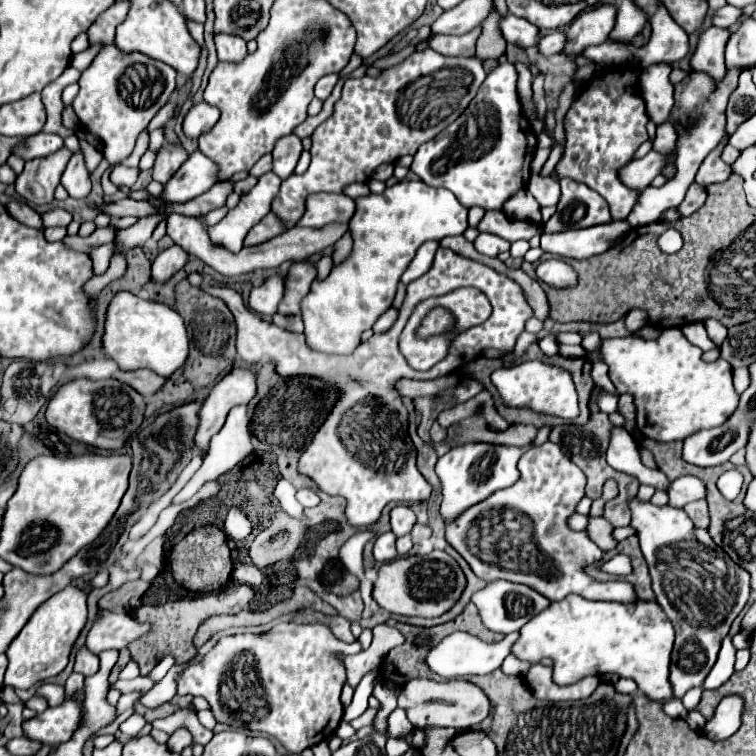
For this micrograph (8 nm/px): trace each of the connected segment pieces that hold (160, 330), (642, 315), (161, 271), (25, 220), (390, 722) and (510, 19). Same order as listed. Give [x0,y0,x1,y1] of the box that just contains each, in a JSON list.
[[102,292,188,378],[624,310,646,334],[150,246,188,284],[6,202,42,230],[386,708,414,738],[502,14,538,48]]

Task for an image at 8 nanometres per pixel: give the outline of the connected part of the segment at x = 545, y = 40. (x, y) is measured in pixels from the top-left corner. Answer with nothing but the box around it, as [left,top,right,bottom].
[538,30,566,56]

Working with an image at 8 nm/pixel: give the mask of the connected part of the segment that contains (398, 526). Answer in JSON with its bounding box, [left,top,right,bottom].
[390,506,416,536]

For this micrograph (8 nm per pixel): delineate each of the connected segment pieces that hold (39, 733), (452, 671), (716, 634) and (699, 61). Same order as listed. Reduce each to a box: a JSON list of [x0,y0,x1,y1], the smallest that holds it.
[[24,702,80,746],[426,632,518,680],[630,498,750,700],[690,26,730,80]]

